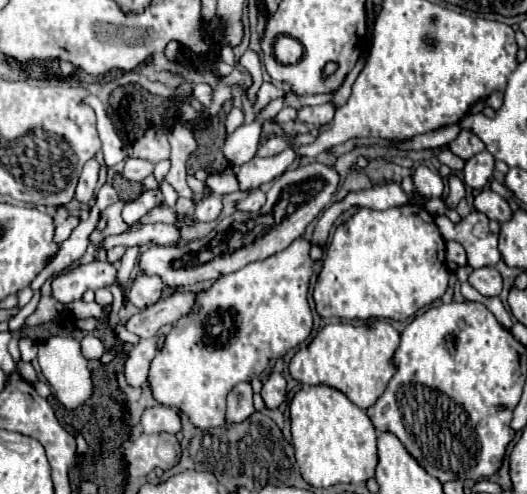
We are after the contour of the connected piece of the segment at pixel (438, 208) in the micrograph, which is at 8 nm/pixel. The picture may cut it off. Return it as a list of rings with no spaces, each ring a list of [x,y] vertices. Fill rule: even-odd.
[[[432,198],[424,205],[424,208],[432,215],[446,215],[453,223],[461,221],[461,217],[455,209],[446,206],[443,198]]]

